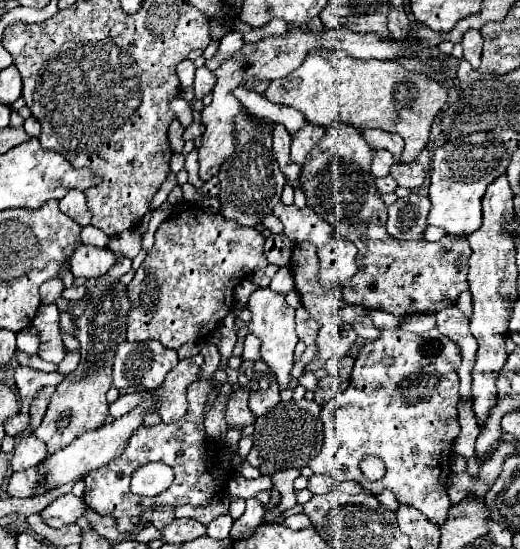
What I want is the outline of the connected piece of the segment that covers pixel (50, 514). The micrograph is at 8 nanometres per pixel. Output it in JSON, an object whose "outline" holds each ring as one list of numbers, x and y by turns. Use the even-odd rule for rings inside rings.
{"outline":[[66,493,58,499,58,511,48,511,48,507,46,507,40,515,42,515,44,523,50,527,64,527,64,525,76,523,80,517,84,517,88,509,90,507,80,497,76,497,74,493]]}

